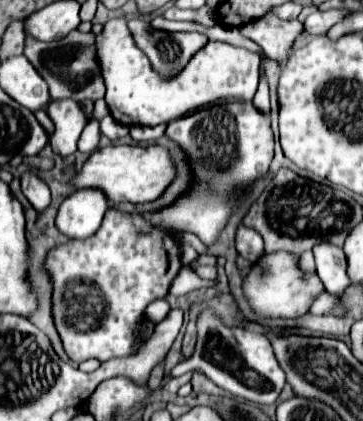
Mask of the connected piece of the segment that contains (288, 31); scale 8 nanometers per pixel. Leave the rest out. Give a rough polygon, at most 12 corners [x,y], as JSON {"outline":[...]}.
{"outline":[[265,16],[243,24],[243,36],[285,64],[299,20]]}

